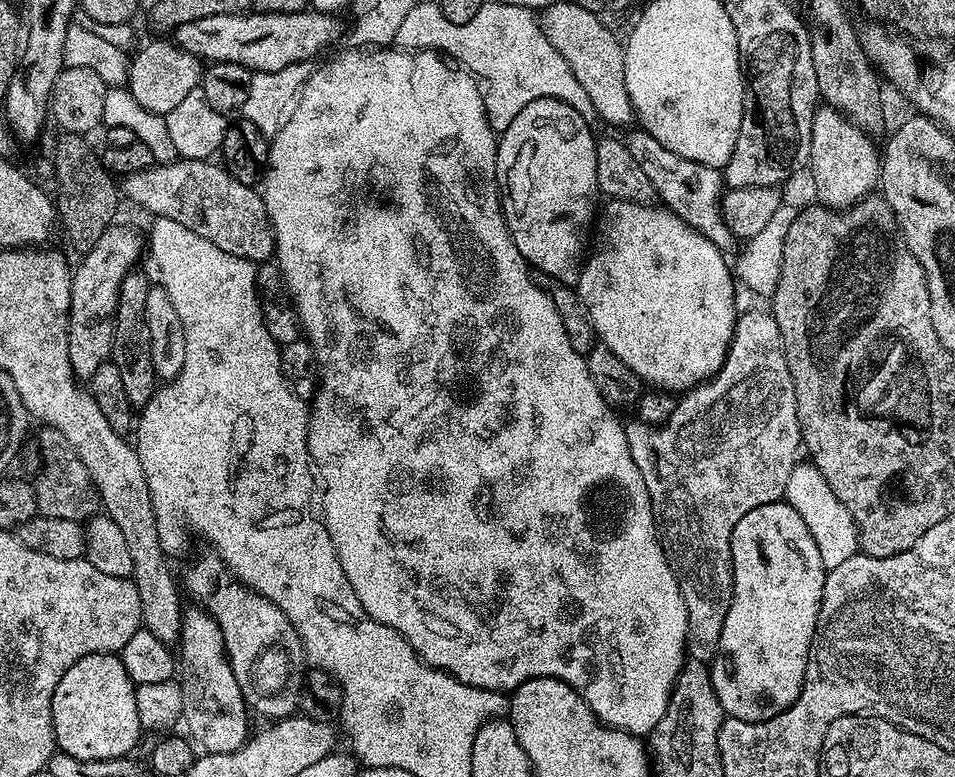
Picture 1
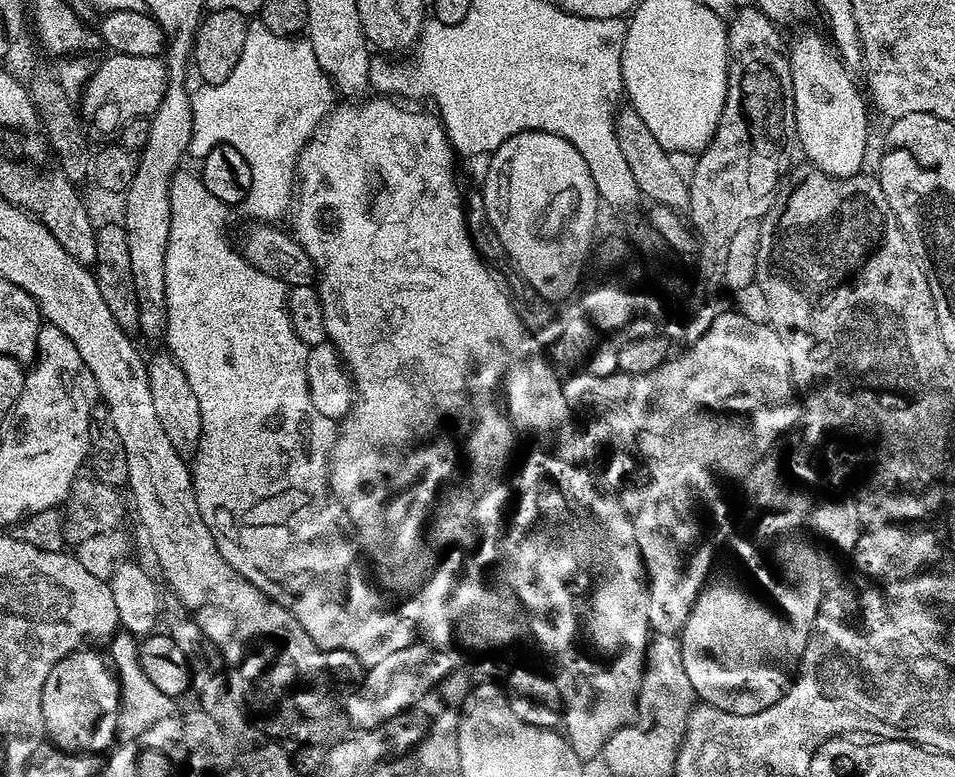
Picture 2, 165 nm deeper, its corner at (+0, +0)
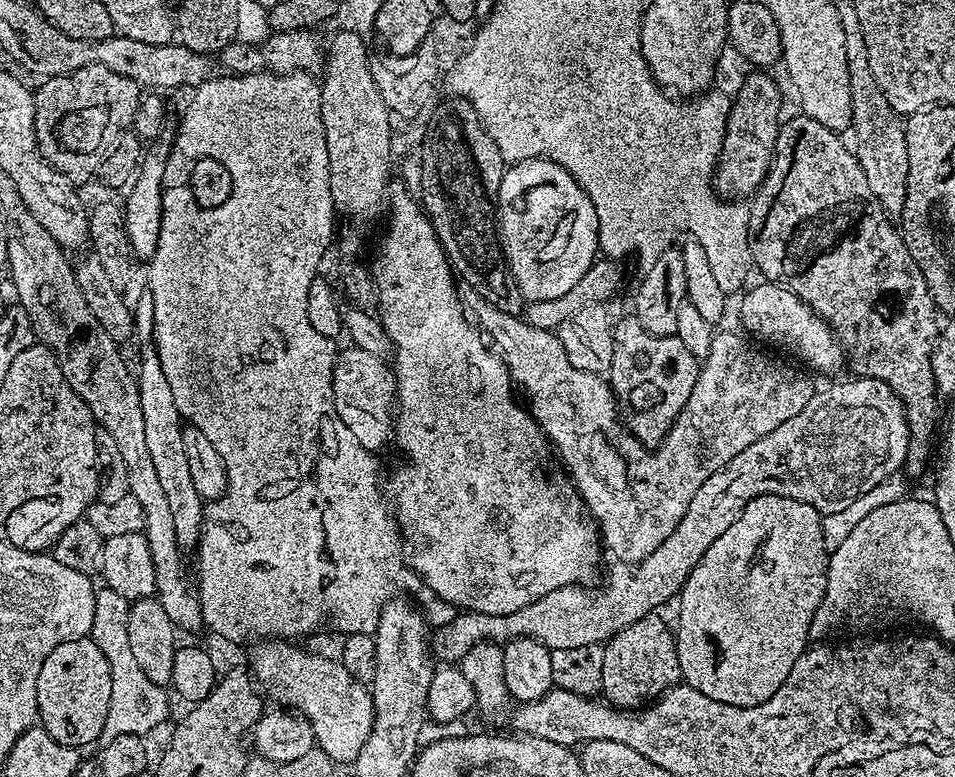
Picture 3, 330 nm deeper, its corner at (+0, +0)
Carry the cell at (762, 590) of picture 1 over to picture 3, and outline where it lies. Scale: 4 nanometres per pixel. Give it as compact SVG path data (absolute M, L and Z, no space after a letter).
M759 496L740 517L702 554L698 566L678 597L680 621L675 621L676 649L683 683L697 688L706 698L739 708L766 702L786 682L794 662L810 644L810 626L826 594L829 549L824 547L822 514L792 498Z

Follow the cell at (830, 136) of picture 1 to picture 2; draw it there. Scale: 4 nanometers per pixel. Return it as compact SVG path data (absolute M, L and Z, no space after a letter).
M808 32L793 44L791 41L787 49L798 144L812 159L809 161L818 162L820 169L828 176L854 176L863 169L860 167L868 152L869 105L865 93L856 89L852 81L853 73L845 68L825 37L824 40Z

